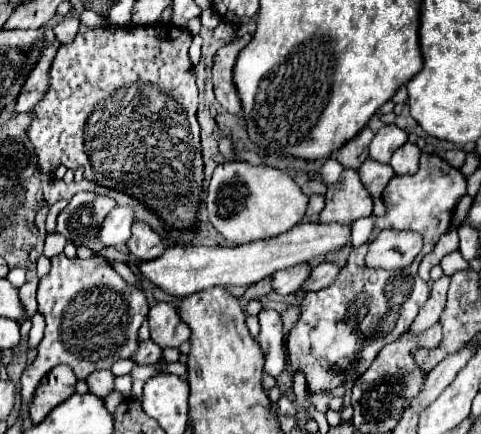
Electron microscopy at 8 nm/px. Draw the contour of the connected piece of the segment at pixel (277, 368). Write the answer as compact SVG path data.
M265 309L259 313L261 333L257 343L265 355L265 373L277 377L285 369L285 333L281 315L273 309Z

